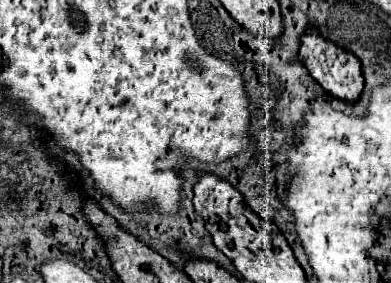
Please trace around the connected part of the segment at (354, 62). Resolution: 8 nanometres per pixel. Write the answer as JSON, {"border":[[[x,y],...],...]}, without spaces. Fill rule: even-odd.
{"border":[[[308,30],[308,36],[304,36],[302,46],[300,46],[300,60],[306,62],[306,68],[312,74],[312,78],[324,90],[328,90],[334,98],[344,100],[344,102],[358,102],[364,90],[364,74],[362,74],[362,64],[354,54],[338,48],[336,44],[328,44],[328,40]]]}

